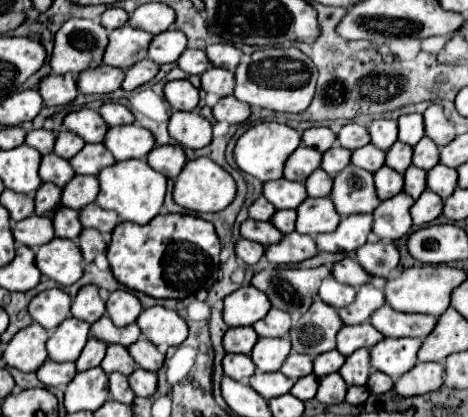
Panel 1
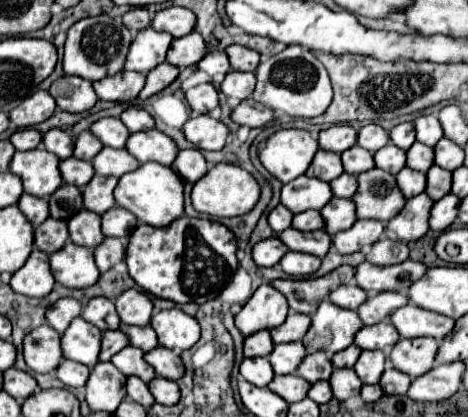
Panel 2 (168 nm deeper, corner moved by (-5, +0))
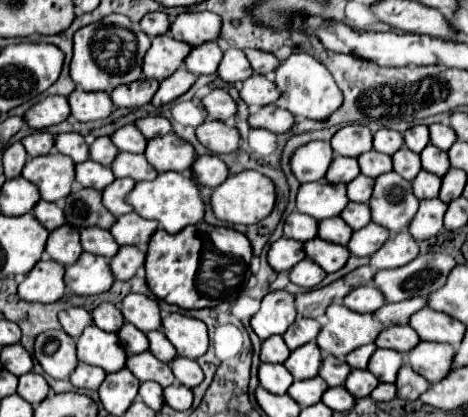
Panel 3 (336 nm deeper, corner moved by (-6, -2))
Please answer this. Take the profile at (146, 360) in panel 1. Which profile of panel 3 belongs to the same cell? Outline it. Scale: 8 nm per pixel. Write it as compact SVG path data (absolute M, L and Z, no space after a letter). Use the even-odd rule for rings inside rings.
M176 358L172 362L172 372L188 388L196 388L204 380L202 368L198 366L196 360L190 360L190 358Z

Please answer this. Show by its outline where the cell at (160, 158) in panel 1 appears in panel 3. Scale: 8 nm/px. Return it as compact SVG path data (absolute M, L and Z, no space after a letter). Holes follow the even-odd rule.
M210 154L210 156L198 156L196 158L196 162L192 166L192 174L194 174L194 180L198 184L216 188L228 178L230 172L228 172L228 166L218 156Z

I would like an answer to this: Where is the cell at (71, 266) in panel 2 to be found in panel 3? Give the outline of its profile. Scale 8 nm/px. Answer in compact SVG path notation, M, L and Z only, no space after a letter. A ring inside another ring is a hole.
M84 252L78 264L66 266L66 290L78 296L108 292L114 284L110 260Z

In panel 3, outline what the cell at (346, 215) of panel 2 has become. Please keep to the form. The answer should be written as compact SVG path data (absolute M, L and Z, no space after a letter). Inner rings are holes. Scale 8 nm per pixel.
M350 202L350 204L346 206L346 212L342 212L342 218L344 218L350 226L354 226L356 230L360 230L360 228L364 228L364 226L372 220L372 216L370 216L370 206L368 206L368 204Z

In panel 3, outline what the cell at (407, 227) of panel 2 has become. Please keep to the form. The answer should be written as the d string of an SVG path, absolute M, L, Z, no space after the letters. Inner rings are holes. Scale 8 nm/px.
M440 198L422 200L418 214L414 216L412 224L408 226L410 234L412 234L418 242L436 236L436 234L444 228L442 218L444 218L446 208L448 208L448 204L444 204Z

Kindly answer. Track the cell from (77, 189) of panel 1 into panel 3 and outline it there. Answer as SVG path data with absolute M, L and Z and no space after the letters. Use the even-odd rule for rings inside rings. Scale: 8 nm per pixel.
M116 178L114 184L110 184L110 188L104 190L102 202L104 206L114 214L114 216L124 216L128 212L132 212L134 208L126 202L126 196L130 194L130 190L134 188L134 180L130 178Z

